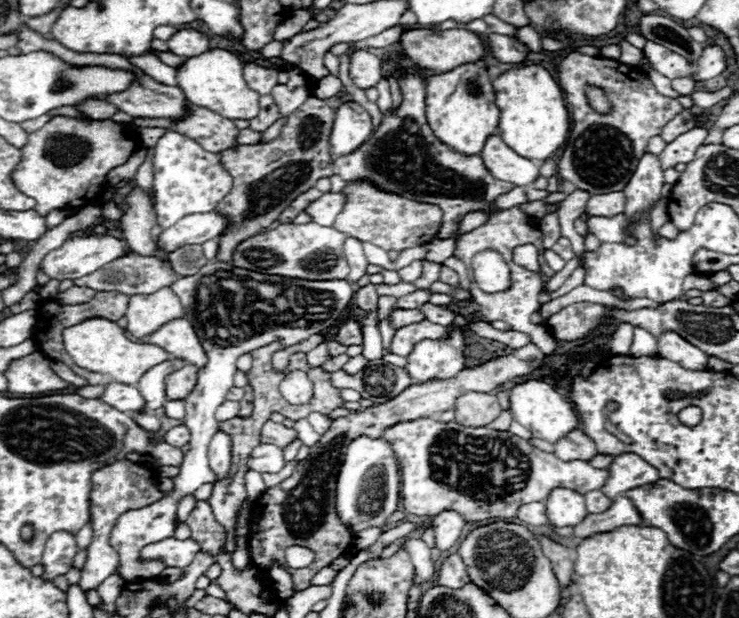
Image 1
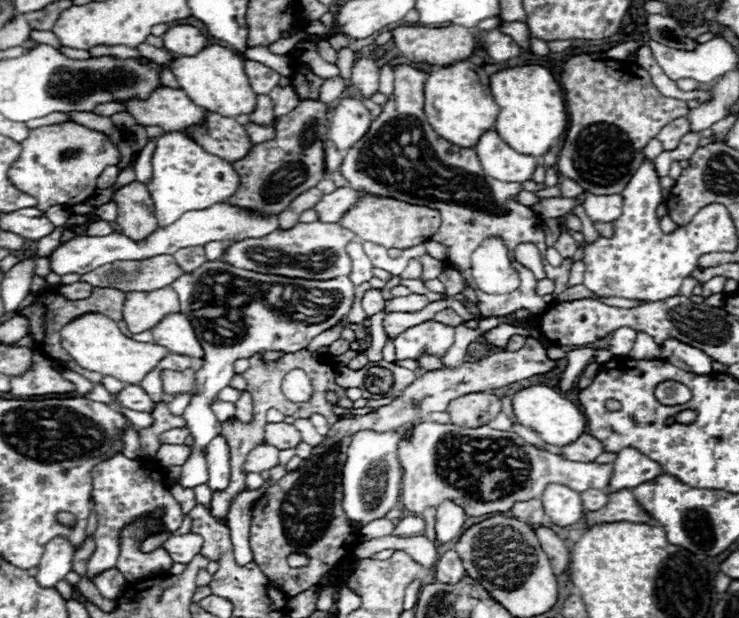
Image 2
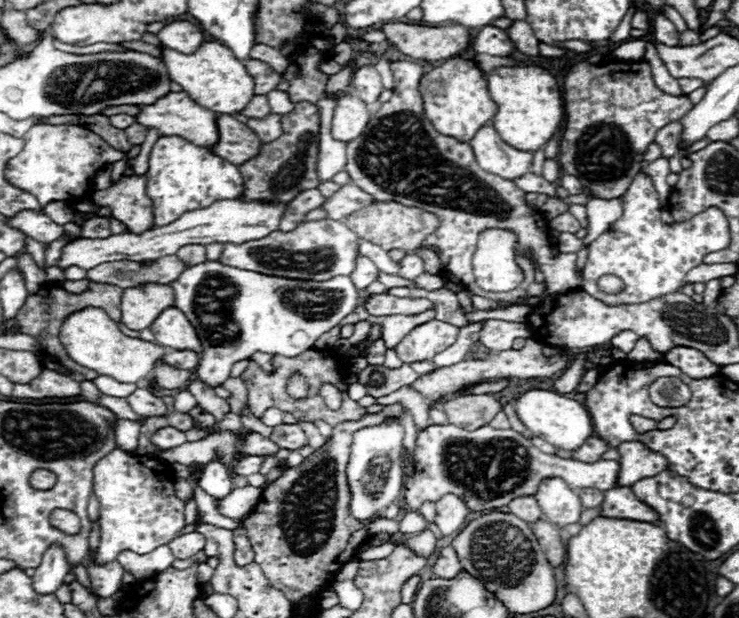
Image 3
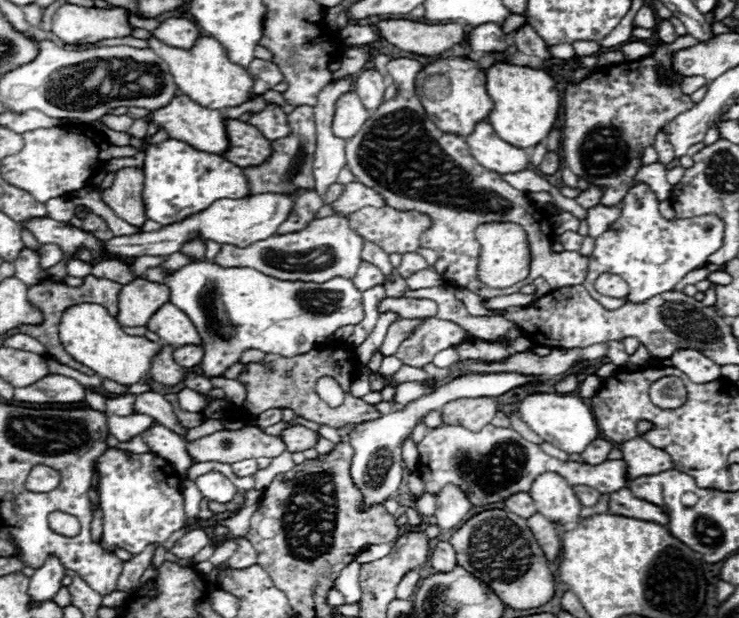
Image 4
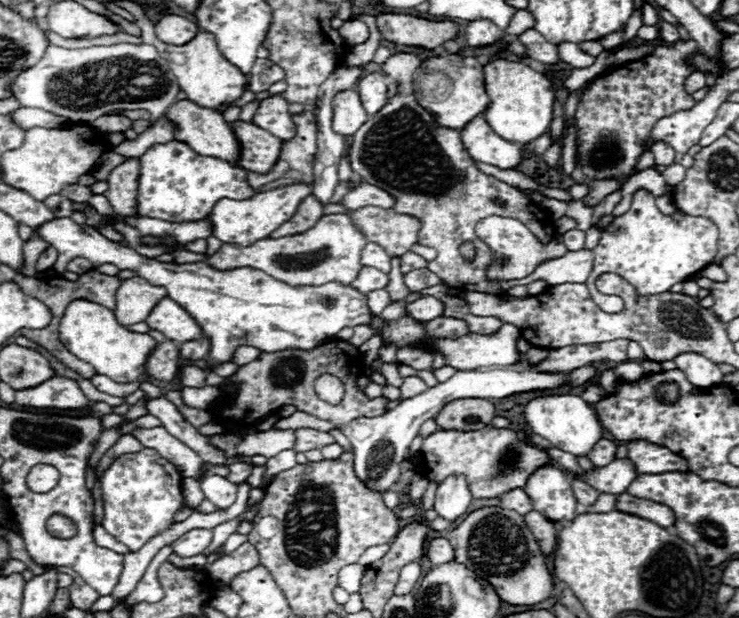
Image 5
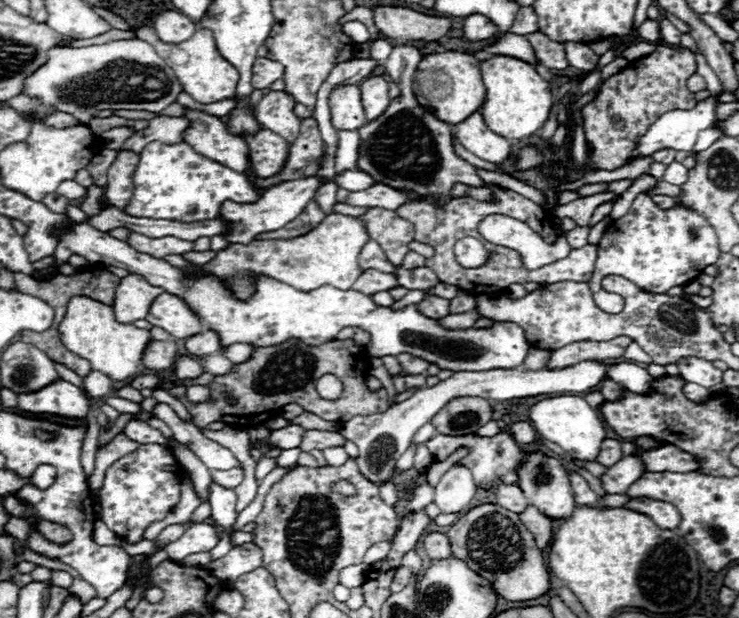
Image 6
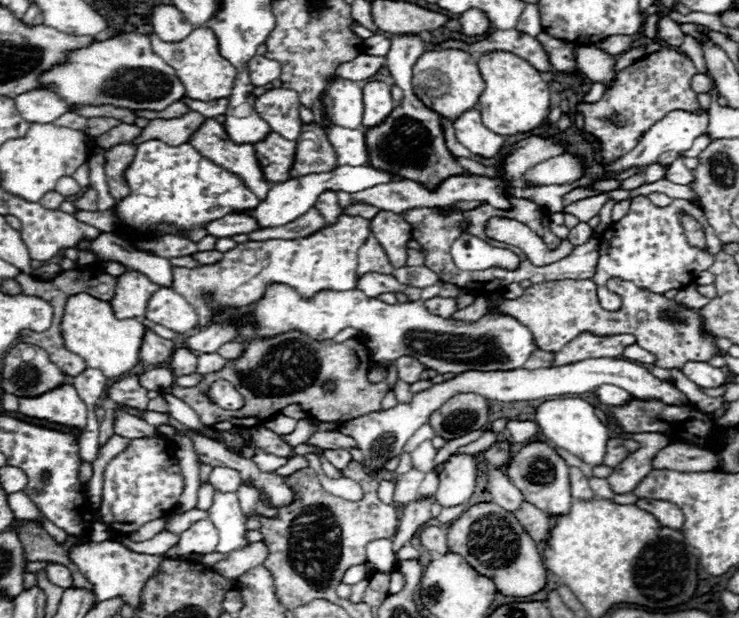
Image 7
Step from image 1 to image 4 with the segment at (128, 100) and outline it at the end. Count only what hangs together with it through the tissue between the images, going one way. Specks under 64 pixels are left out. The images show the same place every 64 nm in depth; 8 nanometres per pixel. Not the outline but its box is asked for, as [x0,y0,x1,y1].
[146,96,228,154]

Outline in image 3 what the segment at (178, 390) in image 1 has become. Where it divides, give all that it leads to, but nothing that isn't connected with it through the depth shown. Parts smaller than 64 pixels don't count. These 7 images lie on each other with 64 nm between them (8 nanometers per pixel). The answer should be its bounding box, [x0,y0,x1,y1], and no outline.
[152,360,192,390]

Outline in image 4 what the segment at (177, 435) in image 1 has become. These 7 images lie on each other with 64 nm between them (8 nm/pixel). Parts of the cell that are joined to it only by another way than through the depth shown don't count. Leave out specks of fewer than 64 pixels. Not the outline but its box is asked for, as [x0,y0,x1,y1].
[142,426,194,476]

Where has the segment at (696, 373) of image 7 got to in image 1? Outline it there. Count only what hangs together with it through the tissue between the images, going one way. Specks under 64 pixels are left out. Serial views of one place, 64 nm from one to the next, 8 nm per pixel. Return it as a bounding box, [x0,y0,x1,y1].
[658,332,708,370]

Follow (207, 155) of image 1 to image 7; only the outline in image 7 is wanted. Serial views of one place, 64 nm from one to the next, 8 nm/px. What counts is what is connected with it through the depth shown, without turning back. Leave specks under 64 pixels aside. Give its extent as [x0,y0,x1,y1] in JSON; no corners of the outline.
[114,140,260,242]

